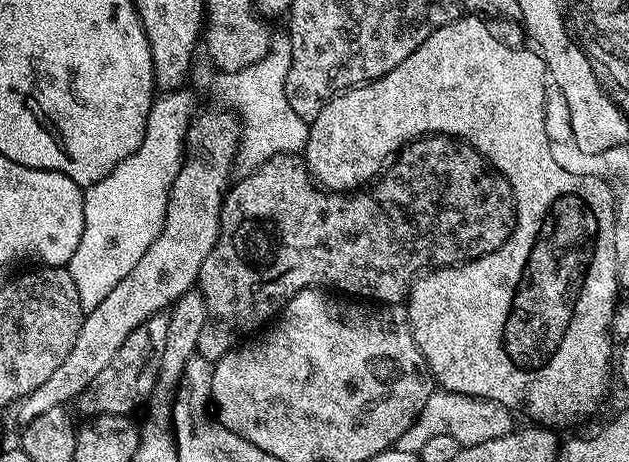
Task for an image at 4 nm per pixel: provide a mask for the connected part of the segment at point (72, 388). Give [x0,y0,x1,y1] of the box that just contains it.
[16,108,241,424]

